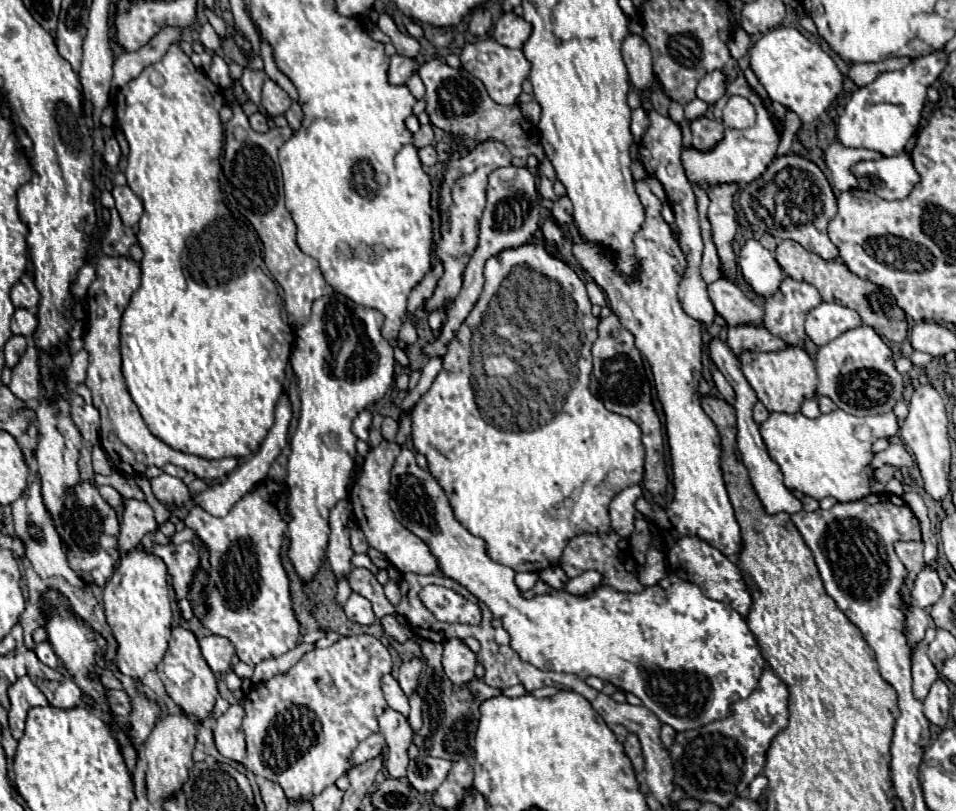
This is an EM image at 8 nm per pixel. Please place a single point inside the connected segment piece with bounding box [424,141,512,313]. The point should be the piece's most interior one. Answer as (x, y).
(463, 195)

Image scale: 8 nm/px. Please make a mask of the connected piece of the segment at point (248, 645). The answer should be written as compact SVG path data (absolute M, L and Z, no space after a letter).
M262 481L256 485L254 491L242 497L226 517L212 517L204 509L194 507L184 519L184 523L186 527L192 527L196 531L196 535L206 543L210 551L212 571L206 587L206 597L210 605L210 609L204 615L206 627L214 635L230 639L232 645L236 647L236 655L240 657L240 661L244 661L250 667L256 667L260 661L280 657L286 651L294 649L300 639L300 625L292 611L286 571L280 565L280 547L284 541L284 531L288 523L286 487L270 481Z

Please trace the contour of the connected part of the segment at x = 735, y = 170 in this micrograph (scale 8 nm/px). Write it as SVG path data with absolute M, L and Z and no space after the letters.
M740 73L736 75L736 79L732 83L728 83L724 97L714 103L714 119L722 121L722 107L726 105L728 97L732 95L740 95L746 97L754 107L756 107L756 123L754 127L748 129L724 129L724 137L708 151L698 151L696 147L684 147L682 149L682 165L686 171L686 177L692 185L702 187L704 191L708 191L710 187L716 187L718 183L734 183L734 185L748 185L750 181L758 179L766 167L772 163L772 159L776 157L778 145L780 145L780 125L778 121L770 115L766 103L756 95L756 91L748 85L746 77Z

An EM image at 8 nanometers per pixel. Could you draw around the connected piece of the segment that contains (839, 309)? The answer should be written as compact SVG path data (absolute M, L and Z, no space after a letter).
M820 303L806 317L806 335L820 347L858 325L862 319L856 311L838 303Z

